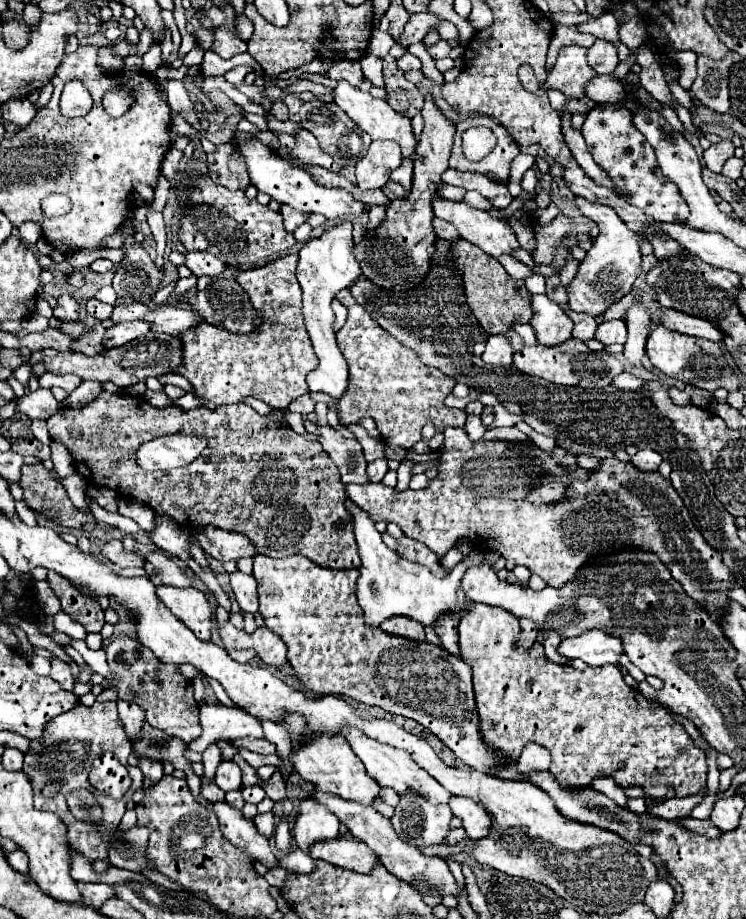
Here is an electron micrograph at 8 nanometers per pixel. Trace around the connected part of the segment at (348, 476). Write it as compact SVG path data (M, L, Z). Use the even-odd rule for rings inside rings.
M318 407L316 413L322 415L320 421L316 423L316 437L322 443L324 451L330 455L330 459L336 463L340 477L342 477L342 483L344 485L368 483L368 477L366 477L366 465L368 463L364 459L360 443L356 439L346 439L346 437L342 437L342 433L332 429L326 423L324 409L320 411L320 407Z

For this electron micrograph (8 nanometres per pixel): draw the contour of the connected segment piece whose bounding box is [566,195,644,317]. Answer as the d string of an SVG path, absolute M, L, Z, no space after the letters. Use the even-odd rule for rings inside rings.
M578 195L574 197L574 201L576 201L580 215L598 223L600 235L592 243L592 247L588 249L586 257L582 259L582 263L576 271L576 277L570 281L570 285L566 289L568 291L568 305L572 311L598 317L604 313L606 305L620 301L626 293L632 291L636 277L642 273L642 269L640 269L642 255L640 255L638 241L642 241L644 235L630 231L626 227L626 223L614 213L614 209L610 209L606 205L590 203Z

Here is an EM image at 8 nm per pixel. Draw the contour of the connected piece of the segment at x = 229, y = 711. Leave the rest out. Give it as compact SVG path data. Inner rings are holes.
M204 705L200 709L202 737L198 737L190 749L202 753L214 741L228 741L240 737L264 737L264 729L258 719L238 707L226 705Z

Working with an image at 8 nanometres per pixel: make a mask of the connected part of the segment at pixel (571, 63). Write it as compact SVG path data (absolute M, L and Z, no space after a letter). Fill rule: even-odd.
M562 47L554 69L548 73L544 89L558 89L566 97L584 97L584 85L594 77L586 63L584 47Z

